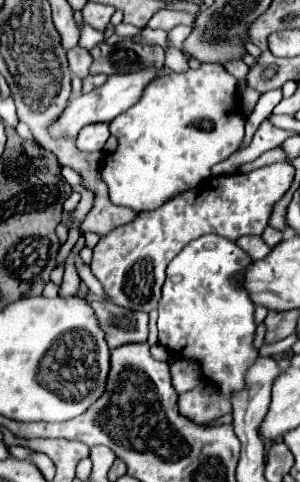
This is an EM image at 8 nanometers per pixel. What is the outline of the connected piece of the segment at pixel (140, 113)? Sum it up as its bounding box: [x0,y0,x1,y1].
[101,64,245,212]

